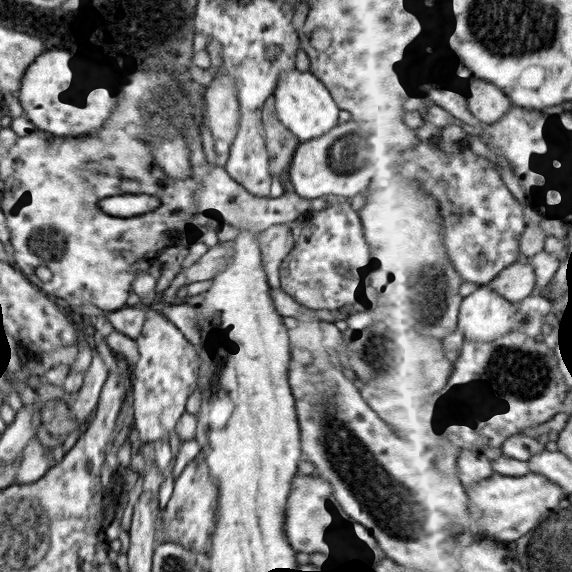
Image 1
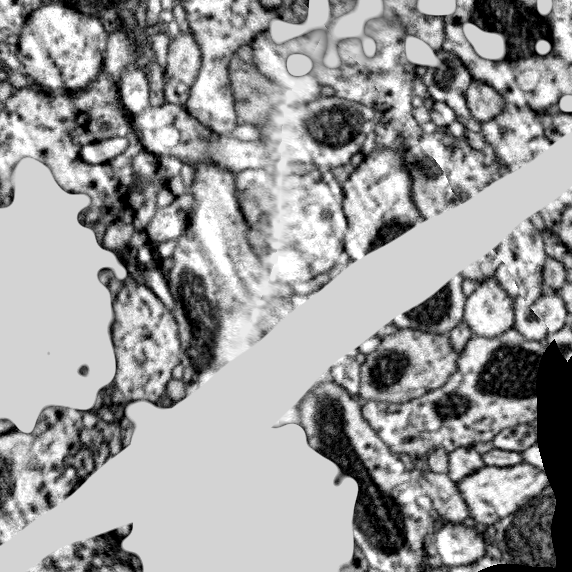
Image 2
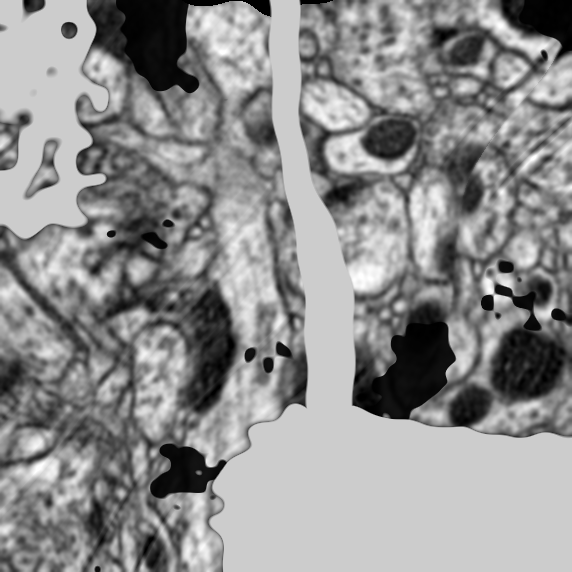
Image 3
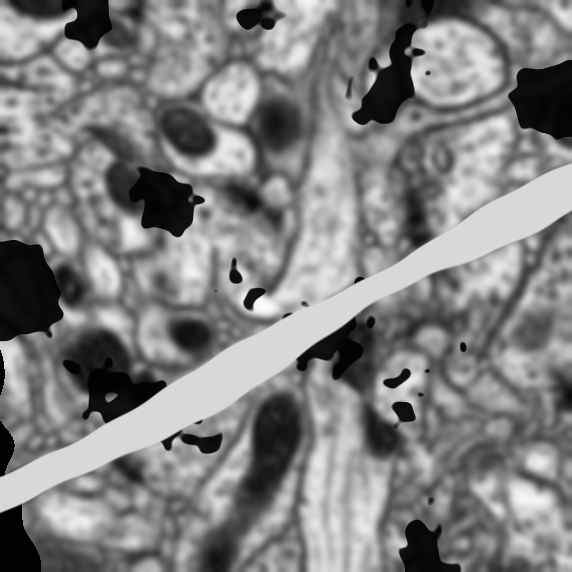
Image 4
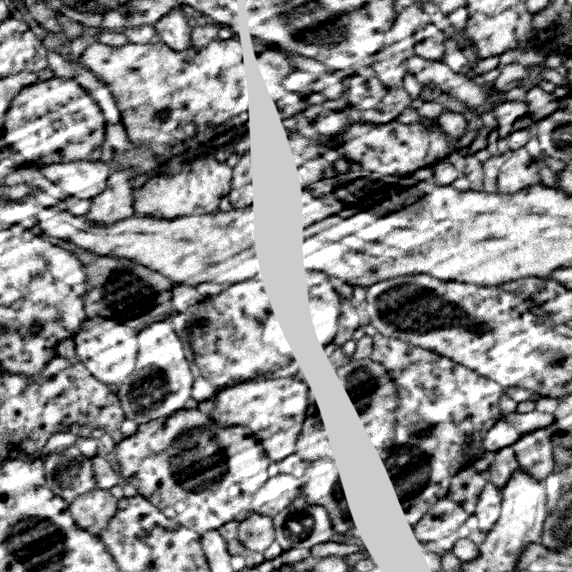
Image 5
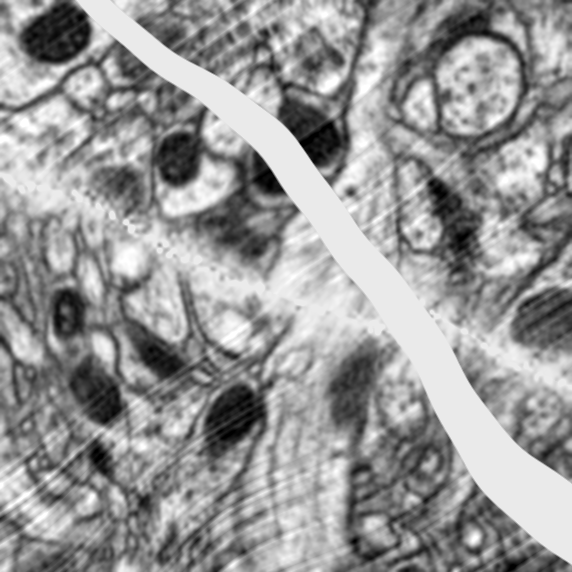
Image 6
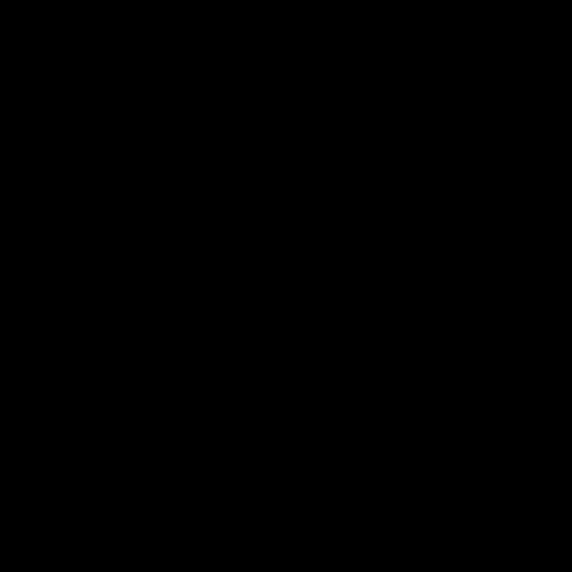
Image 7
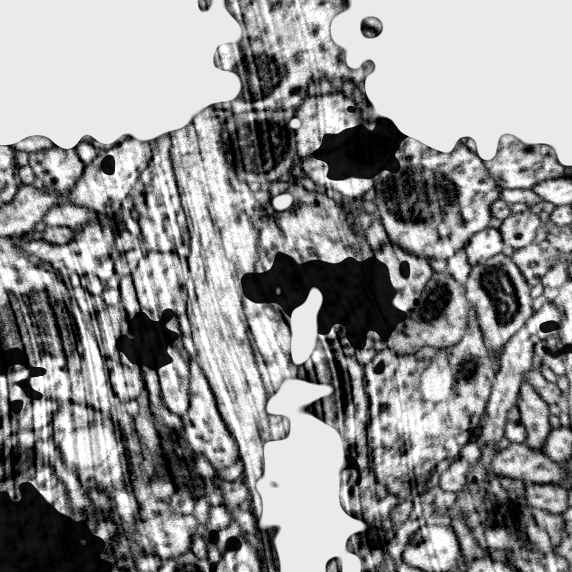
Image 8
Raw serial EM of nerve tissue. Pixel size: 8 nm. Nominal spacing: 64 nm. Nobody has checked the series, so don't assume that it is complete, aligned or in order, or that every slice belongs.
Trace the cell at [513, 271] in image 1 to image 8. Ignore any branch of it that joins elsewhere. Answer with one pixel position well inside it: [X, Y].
[518, 230]

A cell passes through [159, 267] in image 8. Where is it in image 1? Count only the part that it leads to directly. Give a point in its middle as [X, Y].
[215, 263]

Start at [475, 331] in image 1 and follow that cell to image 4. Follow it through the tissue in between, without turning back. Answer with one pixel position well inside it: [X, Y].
[103, 270]

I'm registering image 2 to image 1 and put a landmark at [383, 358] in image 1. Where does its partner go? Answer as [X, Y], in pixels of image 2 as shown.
[386, 378]

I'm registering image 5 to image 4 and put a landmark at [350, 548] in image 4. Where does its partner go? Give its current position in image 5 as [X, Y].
[523, 229]

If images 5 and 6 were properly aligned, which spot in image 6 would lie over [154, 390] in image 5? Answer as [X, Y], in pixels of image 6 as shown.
[176, 167]

